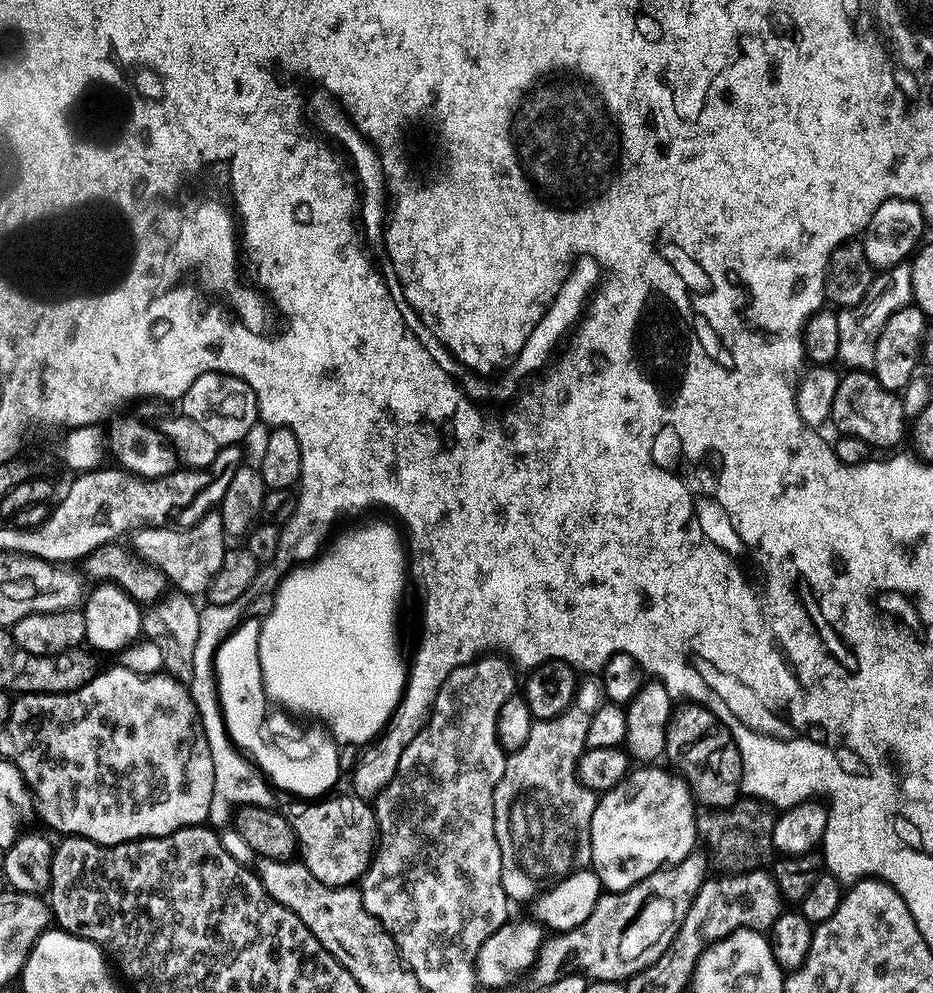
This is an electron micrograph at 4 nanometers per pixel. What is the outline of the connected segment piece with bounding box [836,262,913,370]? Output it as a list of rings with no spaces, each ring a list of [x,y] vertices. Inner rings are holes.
[[[907,263],[885,268],[873,279],[870,290],[853,308],[840,308],[838,318],[838,360],[848,370],[870,370],[874,366],[874,346],[878,346],[878,334],[890,319],[894,310],[902,310],[913,303],[912,270]]]

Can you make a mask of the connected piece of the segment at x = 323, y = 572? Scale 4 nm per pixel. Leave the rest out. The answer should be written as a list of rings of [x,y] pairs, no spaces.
[[[360,524],[349,532],[344,532],[336,541],[333,539],[327,545],[326,550],[321,551],[315,560],[303,565],[293,567],[292,571],[279,581],[276,592],[276,601],[268,612],[268,617],[263,617],[260,625],[260,637],[258,638],[258,658],[262,670],[262,682],[264,683],[264,695],[273,705],[281,704],[292,712],[301,712],[304,716],[313,716],[321,720],[323,727],[337,745],[364,744],[375,741],[388,719],[392,717],[392,711],[404,695],[406,683],[406,656],[400,653],[400,607],[404,604],[404,587],[410,584],[410,560],[406,555],[406,544],[400,536],[388,524]]]

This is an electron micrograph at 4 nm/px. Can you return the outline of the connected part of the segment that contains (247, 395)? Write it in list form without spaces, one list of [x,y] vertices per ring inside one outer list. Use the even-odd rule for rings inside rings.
[[[203,372],[198,379],[192,380],[192,384],[185,389],[180,397],[181,413],[196,420],[200,420],[206,426],[222,446],[234,446],[241,443],[246,434],[258,422],[257,398],[247,380],[242,380],[232,373]]]

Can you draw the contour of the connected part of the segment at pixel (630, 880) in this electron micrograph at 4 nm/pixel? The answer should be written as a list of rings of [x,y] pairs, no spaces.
[[[660,766],[633,767],[628,775],[624,777],[621,784],[611,788],[609,792],[603,793],[603,795],[601,795],[596,801],[594,818],[590,822],[590,850],[592,851],[592,863],[590,868],[596,872],[604,890],[610,892],[621,892],[622,890],[626,890],[630,886],[642,882],[642,878],[654,874],[660,868],[666,868],[673,864],[677,864],[678,862],[682,862],[682,858],[686,858],[697,847],[698,837],[696,835],[696,813],[698,808],[694,803],[694,797],[688,788],[688,783],[684,781],[683,776],[677,774],[675,771],[669,770],[667,767],[664,767],[665,769],[656,767]]]

